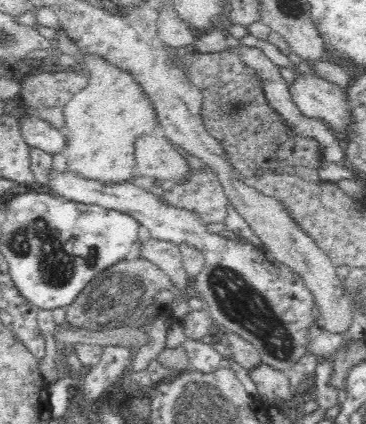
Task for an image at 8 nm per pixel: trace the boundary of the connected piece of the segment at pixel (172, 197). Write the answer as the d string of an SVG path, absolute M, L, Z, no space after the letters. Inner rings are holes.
M203 162L203 168L191 172L185 182L177 182L173 184L171 188L163 188L161 179L152 178L151 186L149 190L156 198L160 200L166 206L172 206L179 210L189 210L196 214L196 218L202 222L203 225L207 224L223 224L225 218L227 218L227 212L231 208L231 201L227 197L225 189L223 189L223 183L219 181L219 175L209 167L209 165Z

